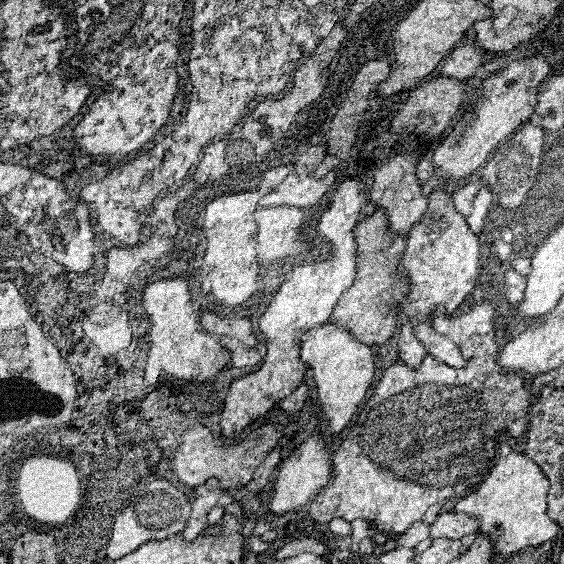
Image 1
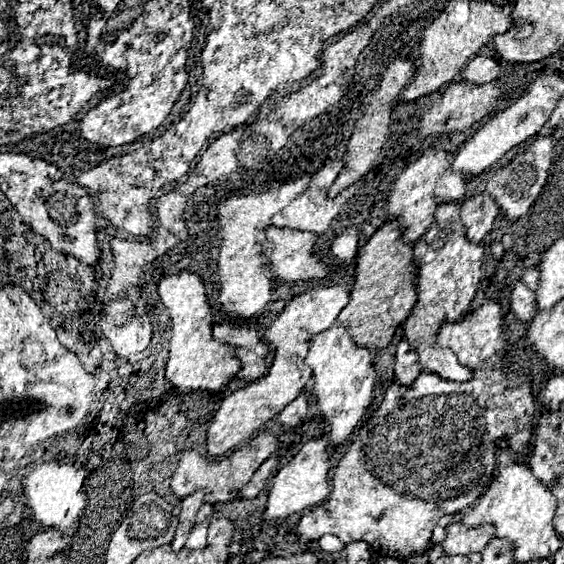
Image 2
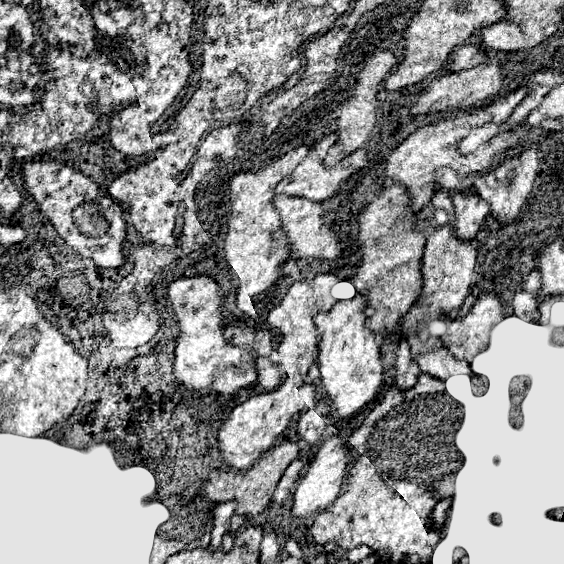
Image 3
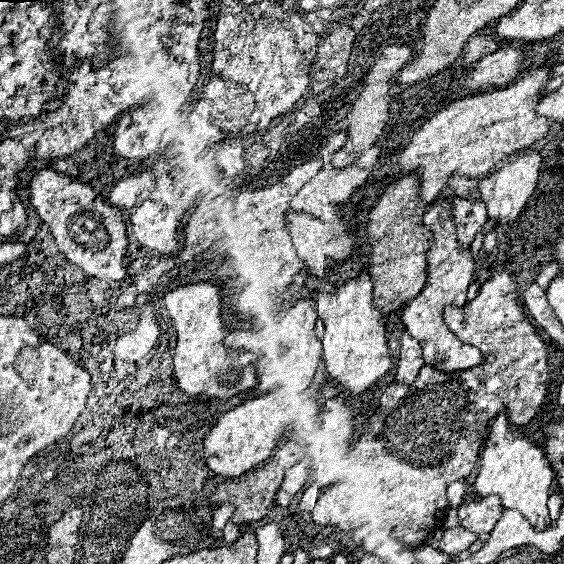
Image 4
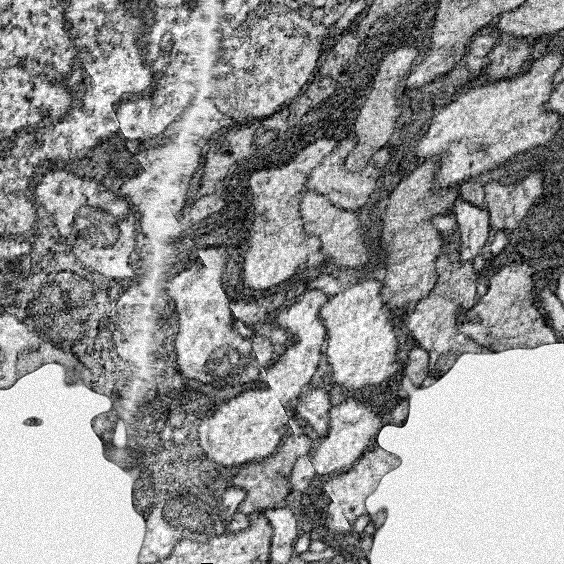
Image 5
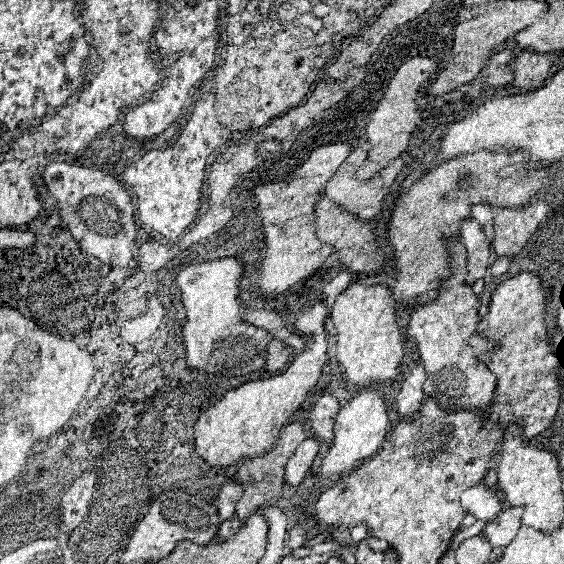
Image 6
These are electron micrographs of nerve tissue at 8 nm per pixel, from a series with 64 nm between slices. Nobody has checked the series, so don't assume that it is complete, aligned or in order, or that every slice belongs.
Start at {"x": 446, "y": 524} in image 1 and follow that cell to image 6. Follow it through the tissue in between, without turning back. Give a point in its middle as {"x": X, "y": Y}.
{"x": 499, "y": 531}

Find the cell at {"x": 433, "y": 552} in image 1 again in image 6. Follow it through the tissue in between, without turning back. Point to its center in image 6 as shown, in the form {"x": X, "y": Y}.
{"x": 472, "y": 554}

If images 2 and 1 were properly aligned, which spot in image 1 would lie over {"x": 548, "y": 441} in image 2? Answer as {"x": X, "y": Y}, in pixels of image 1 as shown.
{"x": 548, "y": 428}

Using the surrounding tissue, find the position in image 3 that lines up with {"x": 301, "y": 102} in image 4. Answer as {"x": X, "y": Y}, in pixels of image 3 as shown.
{"x": 299, "y": 84}

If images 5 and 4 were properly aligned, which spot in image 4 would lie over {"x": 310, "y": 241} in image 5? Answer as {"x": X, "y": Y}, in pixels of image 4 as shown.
{"x": 308, "y": 257}

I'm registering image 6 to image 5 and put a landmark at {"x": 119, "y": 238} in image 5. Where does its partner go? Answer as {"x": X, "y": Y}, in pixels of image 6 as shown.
{"x": 115, "y": 226}

